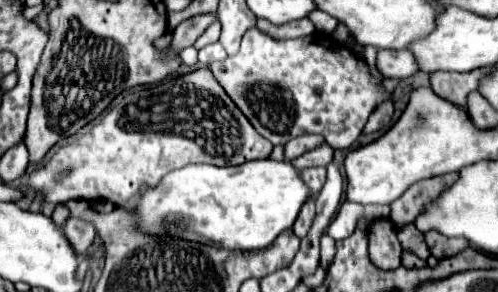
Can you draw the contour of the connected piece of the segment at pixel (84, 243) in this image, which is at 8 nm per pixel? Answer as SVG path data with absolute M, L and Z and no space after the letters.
M69 218L63 226L63 234L67 236L71 248L75 248L75 254L83 256L95 238L95 226L79 218Z

